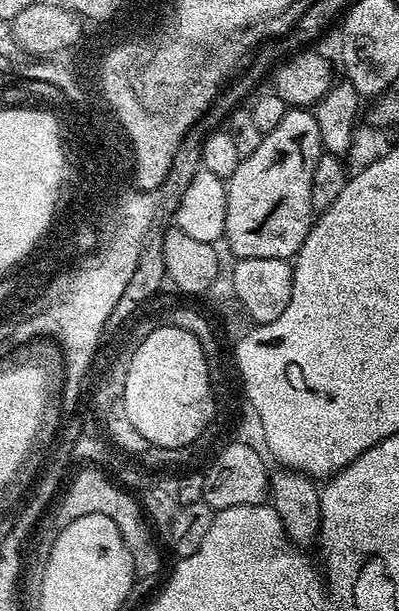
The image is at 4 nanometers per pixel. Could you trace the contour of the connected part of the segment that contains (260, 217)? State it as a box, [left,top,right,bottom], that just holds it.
[226,109,324,260]

